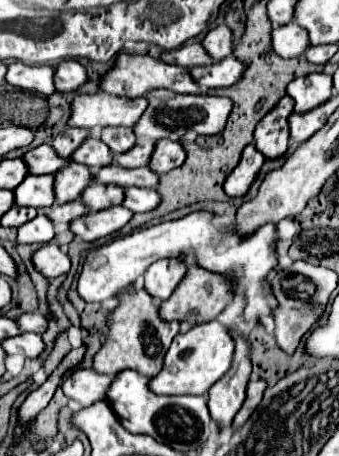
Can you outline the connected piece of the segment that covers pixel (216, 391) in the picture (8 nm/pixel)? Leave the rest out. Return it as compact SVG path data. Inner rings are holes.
M236 338L236 352L232 368L224 380L218 380L208 392L208 408L216 426L230 428L236 412L242 408L246 398L246 384L250 376L250 346L242 338Z

